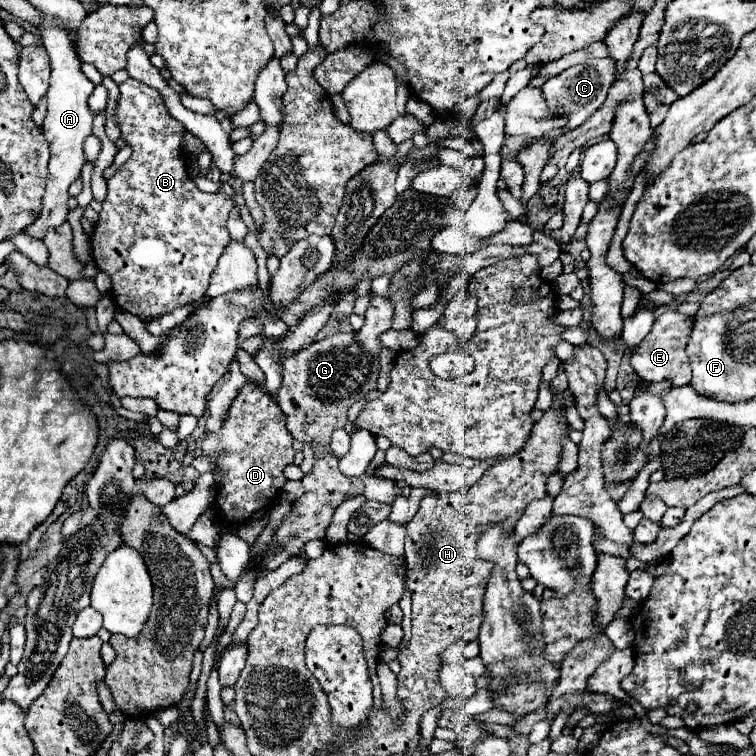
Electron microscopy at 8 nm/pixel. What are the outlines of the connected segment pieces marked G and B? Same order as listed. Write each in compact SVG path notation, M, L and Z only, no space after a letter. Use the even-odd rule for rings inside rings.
M377 294L371 296L365 324L359 332L349 336L329 336L315 340L303 352L283 360L283 382L277 392L277 402L287 416L287 430L299 442L325 446L331 442L331 432L347 424L349 408L367 392L377 388L379 378L379 334L391 328L393 304Z
M127 78L119 84L115 120L121 128L125 144L133 148L133 154L107 180L109 192L103 200L103 210L99 212L99 220L91 236L91 252L97 268L111 276L117 306L139 316L143 322L149 322L157 316L173 312L175 308L187 306L205 294L211 272L215 270L225 246L231 242L225 222L229 210L233 208L233 198L197 190L183 156L183 134L187 128L169 116L163 96L159 96L155 88L149 88L135 78Z

